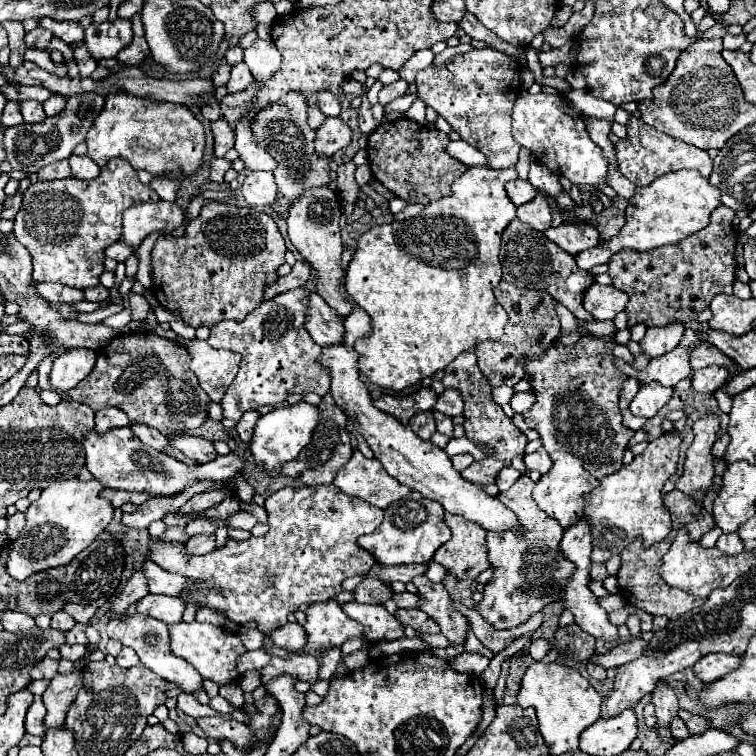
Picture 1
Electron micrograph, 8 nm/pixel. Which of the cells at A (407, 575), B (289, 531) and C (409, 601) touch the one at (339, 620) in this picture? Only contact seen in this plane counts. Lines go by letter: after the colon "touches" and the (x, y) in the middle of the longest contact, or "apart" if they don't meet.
A: apart
B: touches (320, 601)
C: apart

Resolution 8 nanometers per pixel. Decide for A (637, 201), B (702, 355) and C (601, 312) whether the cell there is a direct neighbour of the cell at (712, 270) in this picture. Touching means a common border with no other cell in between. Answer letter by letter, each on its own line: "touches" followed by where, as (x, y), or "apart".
A: touches (666, 244)
B: apart
C: touches (623, 292)

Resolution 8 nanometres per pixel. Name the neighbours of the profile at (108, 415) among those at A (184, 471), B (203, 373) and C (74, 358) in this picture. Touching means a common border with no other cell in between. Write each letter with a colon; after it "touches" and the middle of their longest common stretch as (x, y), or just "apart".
A: touches (109, 429)
B: apart
C: apart

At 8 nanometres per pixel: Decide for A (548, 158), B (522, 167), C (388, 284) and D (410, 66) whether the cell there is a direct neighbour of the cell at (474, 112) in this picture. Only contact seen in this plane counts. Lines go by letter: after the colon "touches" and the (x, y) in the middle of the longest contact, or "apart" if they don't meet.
A: touches (512, 120)
B: touches (518, 157)
C: touches (500, 168)
D: touches (421, 70)

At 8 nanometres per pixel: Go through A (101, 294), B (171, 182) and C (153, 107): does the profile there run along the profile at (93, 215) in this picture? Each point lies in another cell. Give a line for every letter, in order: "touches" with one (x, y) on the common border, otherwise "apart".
A: touches (92, 286)
B: touches (154, 191)
C: touches (122, 159)

